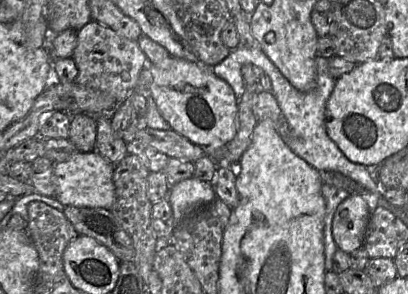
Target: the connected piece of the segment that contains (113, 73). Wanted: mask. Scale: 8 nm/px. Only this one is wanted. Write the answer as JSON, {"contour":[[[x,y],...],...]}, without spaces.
{"contour":[[[95,21],[77,31],[77,45],[72,58],[78,68],[77,84],[109,93],[118,103],[136,92],[140,72],[148,65],[147,57],[137,41],[122,37]]]}

